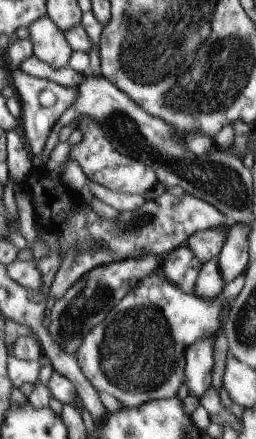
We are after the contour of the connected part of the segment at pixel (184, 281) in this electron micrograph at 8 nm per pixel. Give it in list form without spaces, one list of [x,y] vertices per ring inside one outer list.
[[[186,245],[169,251],[163,256],[160,264],[160,273],[178,289],[188,295],[194,294],[194,281],[198,277],[202,263]]]

